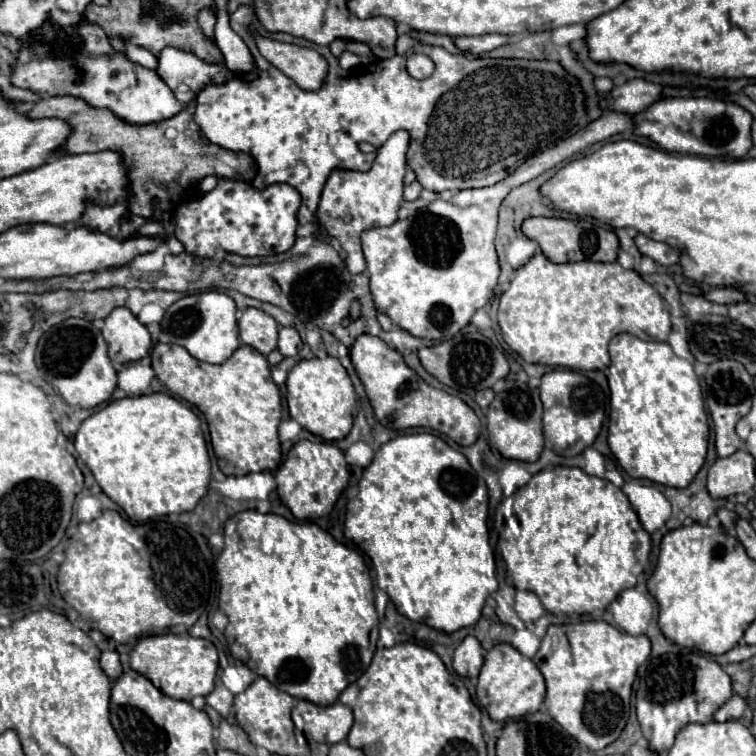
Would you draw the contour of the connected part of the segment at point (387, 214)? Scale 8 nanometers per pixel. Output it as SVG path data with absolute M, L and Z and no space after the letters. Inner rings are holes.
M400 129L388 137L388 141L378 149L376 159L368 171L350 171L336 169L328 177L322 199L316 213L316 223L326 231L328 237L336 237L346 251L346 265L350 273L364 273L366 261L360 245L360 233L376 227L388 227L398 221L398 209L402 203L404 191L404 173L408 169L406 153L408 153L410 133Z

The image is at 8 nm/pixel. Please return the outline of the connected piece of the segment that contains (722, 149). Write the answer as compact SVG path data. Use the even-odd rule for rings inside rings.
M672 97L654 103L650 109L636 113L636 133L650 137L660 147L672 153L706 155L706 157L732 157L738 159L752 147L752 115L732 103L710 97Z

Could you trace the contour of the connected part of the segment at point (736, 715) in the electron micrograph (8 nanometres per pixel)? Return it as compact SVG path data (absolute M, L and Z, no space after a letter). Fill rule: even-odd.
M732 695L718 711L716 711L716 715L714 715L714 719L716 721L728 721L728 719L740 719L742 715L744 715L744 711L746 711L746 707L748 707L748 703L744 701L744 697L740 697L740 695Z

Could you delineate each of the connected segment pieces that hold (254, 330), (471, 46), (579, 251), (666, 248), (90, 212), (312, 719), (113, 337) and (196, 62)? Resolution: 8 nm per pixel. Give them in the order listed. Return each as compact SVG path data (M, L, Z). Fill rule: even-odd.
M246 309L238 321L240 337L246 345L258 349L262 355L268 355L276 349L278 341L278 323L260 309Z
M480 35L480 37L456 37L456 47L472 55L482 55L508 43L508 35Z
M530 217L522 223L522 233L536 241L542 249L542 253L552 263L568 263L568 261L602 261L610 263L616 261L618 251L618 237L614 231L604 229L602 225L590 221L590 219L556 219L556 217Z
M642 233L636 235L636 247L638 247L638 251L640 251L642 255L654 259L654 261L660 263L660 265L678 263L678 255L680 255L678 249L674 249L674 247L662 243L662 241L654 241L654 239L650 239L650 237L642 235Z
M88 203L86 213L82 217L82 225L116 237L118 231L120 231L120 217L122 215L124 215L122 203L116 203L112 207L98 207L98 205Z
M298 701L291 717L299 731L306 736L311 734L311 739L307 739L308 742L328 743L328 745L344 741L354 725L352 709L348 709L340 701L328 707L314 705L310 701Z
M116 307L102 327L102 337L108 343L108 357L112 363L130 363L148 355L150 333L126 307Z
M172 47L160 51L156 73L174 91L182 105L192 101L208 81L212 81L212 85L222 85L232 77L232 71L224 65L200 61L200 57L192 57L192 53Z

